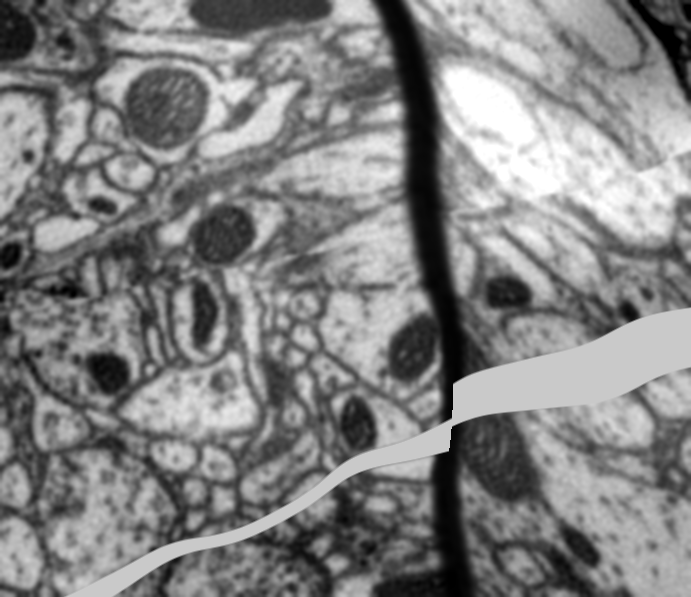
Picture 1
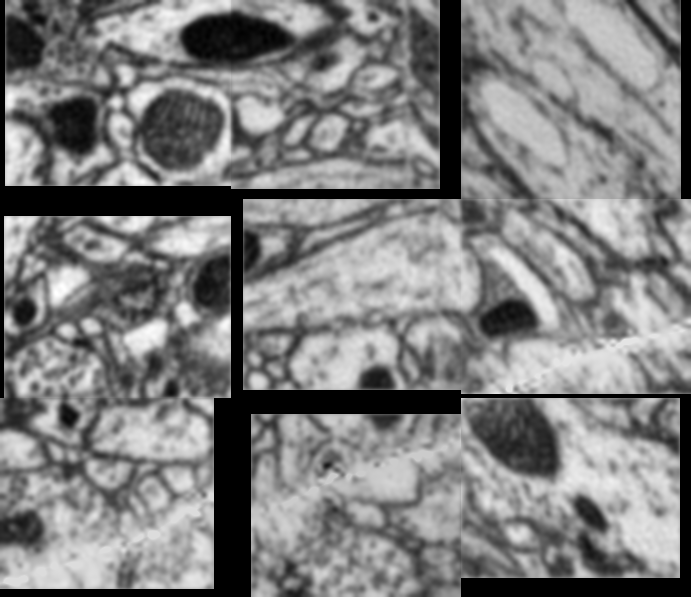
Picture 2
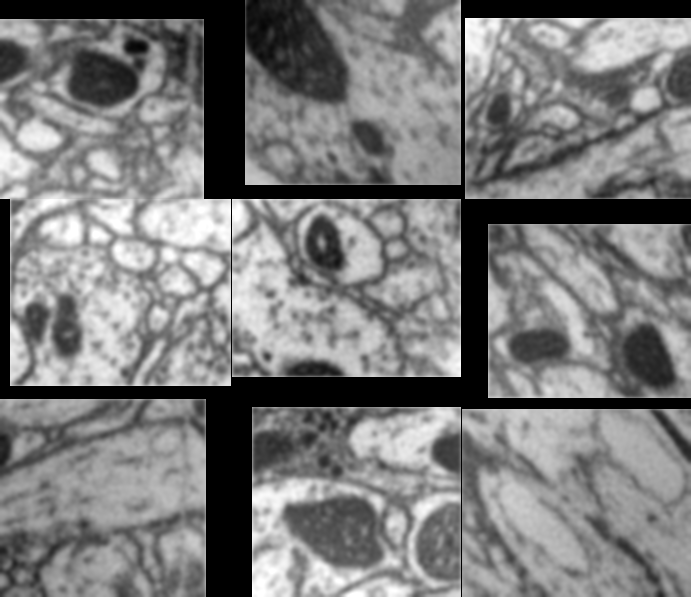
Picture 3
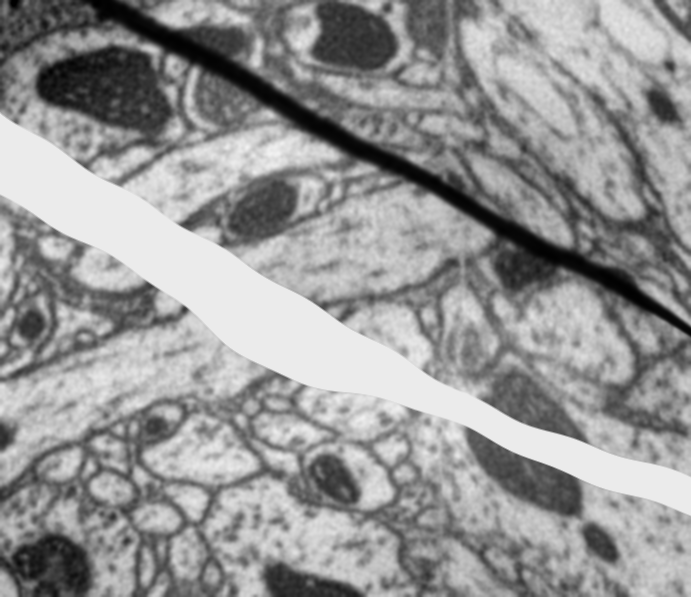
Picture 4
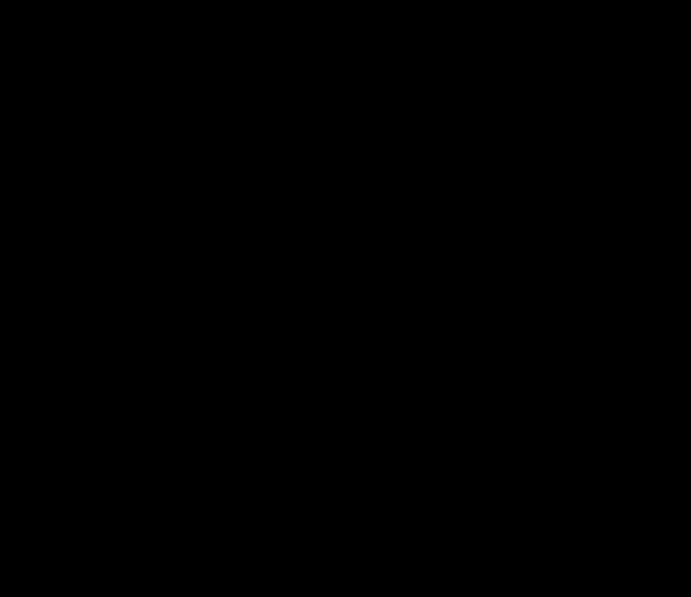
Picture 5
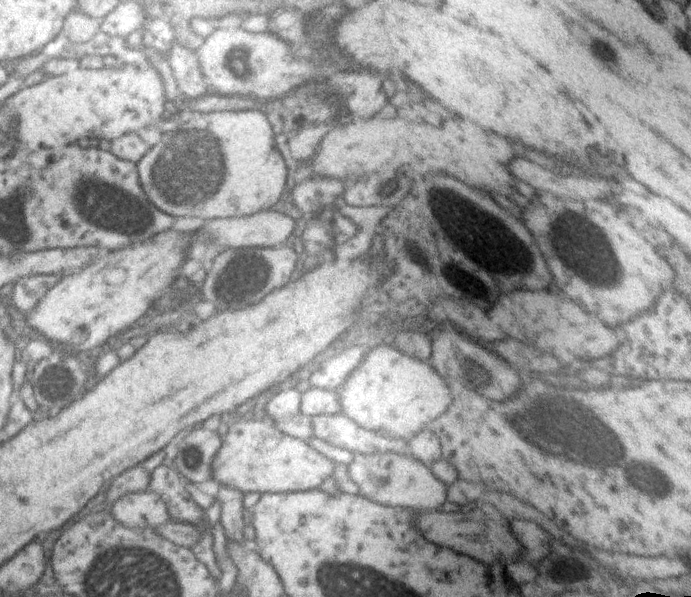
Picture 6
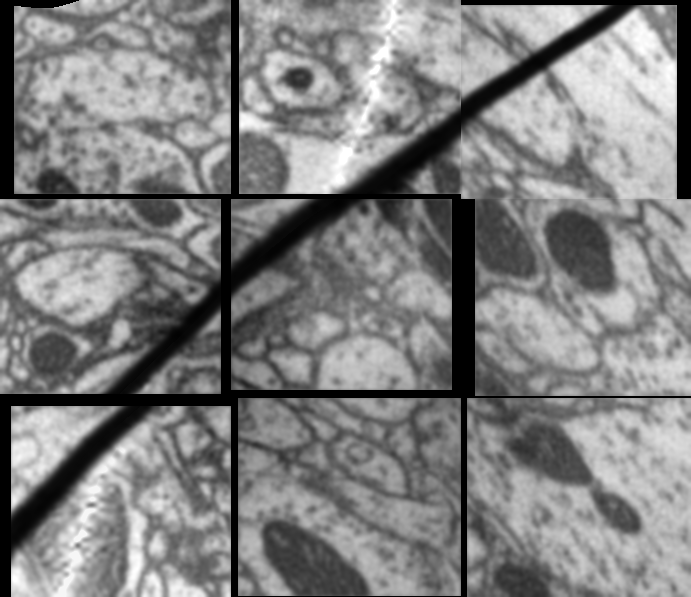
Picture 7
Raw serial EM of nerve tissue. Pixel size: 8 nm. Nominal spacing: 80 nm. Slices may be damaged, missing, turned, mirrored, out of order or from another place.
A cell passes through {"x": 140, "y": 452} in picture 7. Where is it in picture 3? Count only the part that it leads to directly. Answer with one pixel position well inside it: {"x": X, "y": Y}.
{"x": 114, "y": 207}

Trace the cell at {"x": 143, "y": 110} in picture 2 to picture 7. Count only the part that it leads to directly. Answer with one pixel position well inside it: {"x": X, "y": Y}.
{"x": 280, "y": 181}

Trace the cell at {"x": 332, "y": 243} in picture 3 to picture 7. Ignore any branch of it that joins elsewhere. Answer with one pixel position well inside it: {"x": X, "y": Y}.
{"x": 356, "y": 458}

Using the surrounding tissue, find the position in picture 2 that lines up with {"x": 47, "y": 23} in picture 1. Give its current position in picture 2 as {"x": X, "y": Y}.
{"x": 55, "y": 36}

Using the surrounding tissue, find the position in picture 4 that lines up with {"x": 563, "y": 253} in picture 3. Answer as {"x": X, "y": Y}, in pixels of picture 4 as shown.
{"x": 537, "y": 212}

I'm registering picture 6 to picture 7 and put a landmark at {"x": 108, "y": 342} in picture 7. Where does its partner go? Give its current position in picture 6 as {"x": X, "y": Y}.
{"x": 114, "y": 360}

